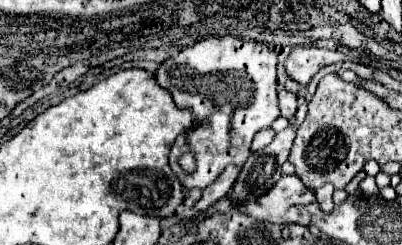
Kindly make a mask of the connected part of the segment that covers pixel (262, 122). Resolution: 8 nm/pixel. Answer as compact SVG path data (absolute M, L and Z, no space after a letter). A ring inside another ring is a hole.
M224 36L208 38L184 48L178 56L162 62L162 66L154 72L156 82L162 88L168 88L176 106L190 108L194 116L192 130L178 136L170 150L170 168L188 190L204 190L230 164L242 168L246 158L252 154L250 144L254 134L268 128L280 116L276 64L276 54L268 50L268 46ZM186 152L196 154L194 172L184 172L178 164L178 158Z

